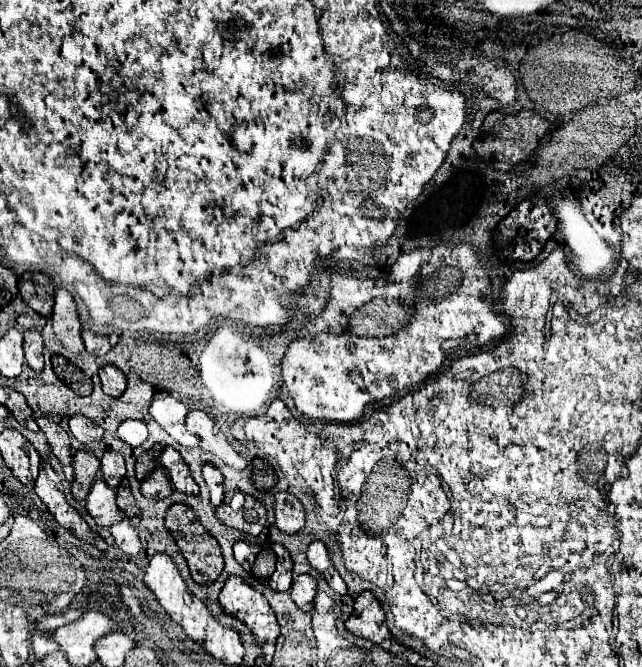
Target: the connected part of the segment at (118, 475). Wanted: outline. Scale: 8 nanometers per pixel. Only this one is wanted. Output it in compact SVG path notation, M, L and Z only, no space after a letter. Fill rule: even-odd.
M113 451L105 453L101 457L101 477L111 489L117 489L121 479L125 477L125 459L123 459L123 455L113 453Z

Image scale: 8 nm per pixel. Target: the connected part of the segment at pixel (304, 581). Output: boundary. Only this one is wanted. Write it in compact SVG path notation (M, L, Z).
M297 575L293 579L293 585L291 585L291 599L293 603L303 609L303 611L311 611L313 609L313 597L317 593L317 583L311 575Z

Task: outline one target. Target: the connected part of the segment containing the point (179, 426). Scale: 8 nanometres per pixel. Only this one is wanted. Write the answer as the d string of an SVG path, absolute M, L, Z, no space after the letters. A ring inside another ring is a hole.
M171 395L155 399L149 407L151 419L157 421L179 445L197 447L199 439L185 429L185 415L187 413L189 413L189 409Z

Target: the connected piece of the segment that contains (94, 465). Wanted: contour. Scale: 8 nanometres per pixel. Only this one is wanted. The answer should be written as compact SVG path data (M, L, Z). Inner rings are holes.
M77 451L73 455L73 467L75 467L75 479L71 483L71 493L77 501L83 501L99 475L99 459L91 451Z

